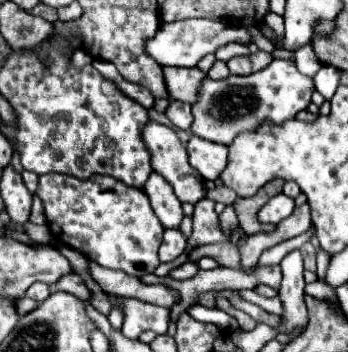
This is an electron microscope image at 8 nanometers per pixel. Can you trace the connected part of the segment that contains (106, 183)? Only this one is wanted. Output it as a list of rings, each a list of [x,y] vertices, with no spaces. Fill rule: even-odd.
[[[51,172],[39,178],[35,194],[43,200],[47,226],[55,240],[75,248],[87,260],[93,260],[103,268],[123,270],[137,278],[155,272],[161,264],[157,250],[163,240],[163,226],[143,190],[127,188],[127,184],[111,176],[79,180],[75,176]]]

